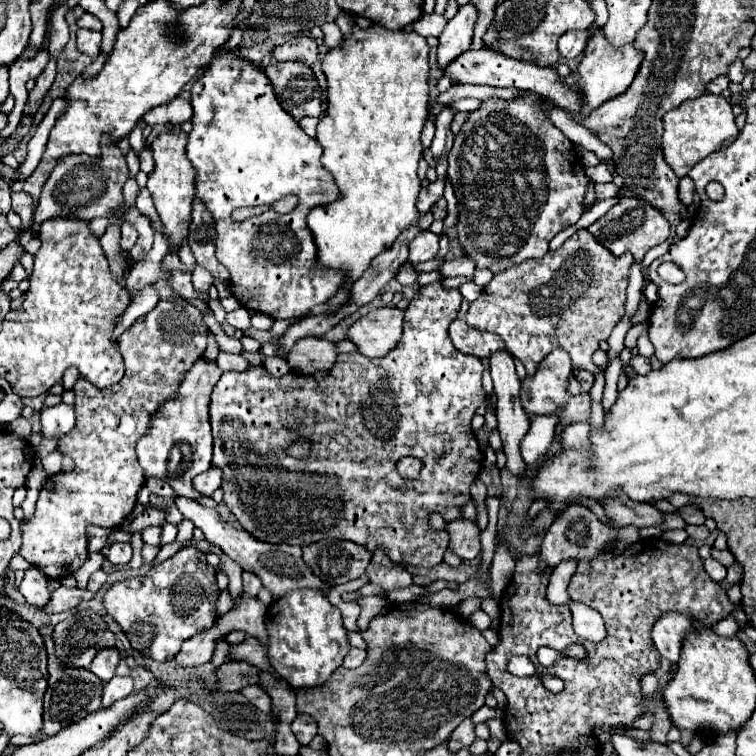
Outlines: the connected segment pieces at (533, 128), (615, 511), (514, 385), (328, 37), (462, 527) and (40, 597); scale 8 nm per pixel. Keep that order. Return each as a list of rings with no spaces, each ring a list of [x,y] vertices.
[[[527,93],[511,101],[489,99],[483,101],[479,111],[469,113],[463,131],[455,135],[449,153],[449,179],[455,189],[459,209],[459,243],[463,251],[477,263],[493,273],[525,259],[539,259],[549,251],[549,241],[563,229],[575,225],[583,213],[583,197],[589,177],[579,161],[573,143],[547,119],[539,107],[539,95]]]
[[[619,497],[619,499],[609,499],[603,509],[615,527],[635,525],[641,529],[641,527],[663,525],[663,513],[647,503],[633,503],[627,499],[623,501],[623,497]]]
[[[507,351],[495,353],[495,355],[489,359],[489,365],[491,365],[491,377],[493,377],[493,385],[495,385],[495,397],[497,397],[497,403],[495,403],[497,429],[499,429],[501,441],[503,441],[503,451],[505,451],[505,455],[507,455],[507,469],[509,469],[513,475],[517,475],[517,477],[523,477],[525,463],[523,463],[523,459],[521,459],[519,445],[521,445],[521,439],[525,437],[525,433],[529,431],[529,417],[527,417],[527,413],[523,411],[521,401],[519,401],[521,381],[519,381],[519,377],[517,377],[517,373],[515,373],[513,357],[511,357]]]
[[[331,21],[331,23],[323,25],[321,31],[325,33],[325,45],[327,45],[327,47],[337,47],[337,45],[341,45],[341,41],[343,41],[343,33],[339,31],[337,23]]]
[[[461,517],[461,521],[451,521],[447,523],[447,533],[451,537],[449,549],[459,555],[463,561],[471,561],[481,553],[481,543],[479,543],[479,527],[475,521]]]
[[[29,569],[18,589],[20,593],[23,593],[23,597],[25,597],[29,603],[33,603],[33,605],[37,605],[37,607],[47,605],[49,595],[51,595],[51,593],[47,591],[47,579],[45,579],[45,575],[43,575],[39,569]]]

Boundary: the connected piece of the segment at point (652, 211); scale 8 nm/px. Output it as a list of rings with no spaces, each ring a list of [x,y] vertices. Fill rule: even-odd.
[[[621,197],[617,205],[613,205],[601,219],[597,219],[593,225],[587,227],[587,231],[599,241],[603,243],[615,257],[623,255],[625,251],[633,253],[635,261],[641,261],[643,255],[669,239],[669,221],[663,217],[661,211],[657,211],[655,207],[651,207],[647,201],[643,199],[629,199],[629,197]]]

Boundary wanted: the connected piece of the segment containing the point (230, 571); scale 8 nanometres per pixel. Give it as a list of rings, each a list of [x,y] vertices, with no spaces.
[[[211,547],[211,549],[213,549],[213,553],[217,553],[217,555],[221,557],[221,565],[219,565],[219,569],[227,573],[227,577],[229,577],[229,591],[231,591],[231,597],[233,597],[233,601],[237,601],[237,599],[239,599],[239,593],[241,593],[241,573],[243,573],[243,569],[241,569],[235,561],[231,561],[221,549],[217,549],[217,547]]]

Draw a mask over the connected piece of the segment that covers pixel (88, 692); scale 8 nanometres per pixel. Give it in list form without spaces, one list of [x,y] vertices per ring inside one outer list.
[[[45,637],[45,647],[49,653],[49,687],[43,697],[43,735],[55,735],[67,725],[73,725],[75,721],[81,721],[89,713],[95,713],[101,705],[103,695],[103,683],[101,679],[87,671],[87,669],[71,669],[57,661],[55,657],[55,645],[51,637]]]

